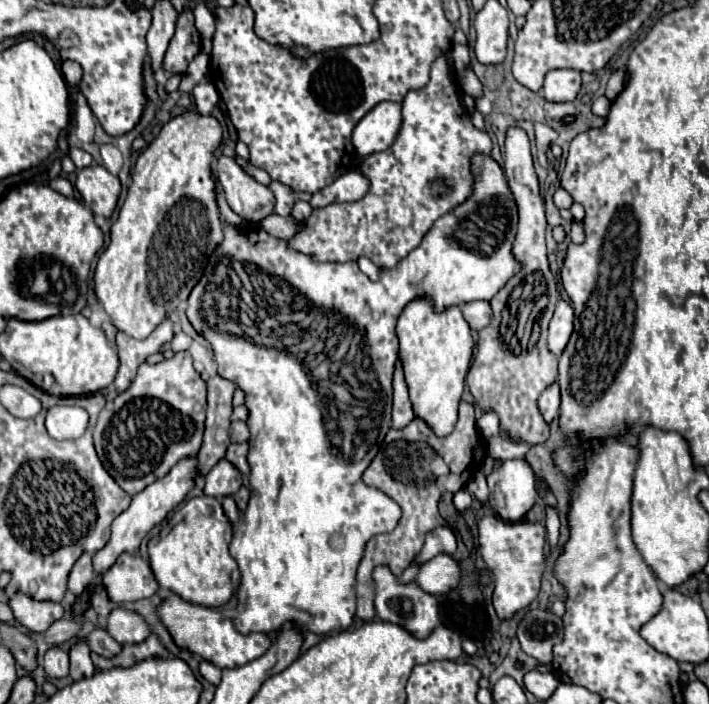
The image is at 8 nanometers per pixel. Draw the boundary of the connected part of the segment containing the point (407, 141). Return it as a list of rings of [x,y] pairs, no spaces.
[[[441,54],[431,64],[431,78],[421,90],[409,90],[401,108],[403,108],[403,124],[397,140],[385,152],[371,154],[361,164],[361,174],[369,180],[367,194],[357,202],[335,202],[327,208],[313,210],[311,218],[305,222],[305,230],[289,240],[289,246],[311,254],[319,262],[349,262],[359,256],[367,256],[377,266],[393,268],[399,258],[409,254],[415,246],[419,246],[421,238],[433,226],[433,220],[441,218],[445,212],[461,204],[471,194],[471,156],[475,152],[491,152],[493,140],[487,132],[477,130],[471,124],[471,116],[463,106],[461,86],[455,84],[455,70],[449,64],[449,56]]]

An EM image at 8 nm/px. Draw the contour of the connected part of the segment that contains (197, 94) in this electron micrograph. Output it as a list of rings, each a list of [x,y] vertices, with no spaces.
[[[201,82],[193,88],[193,98],[195,98],[195,106],[197,106],[197,112],[201,116],[209,114],[213,110],[213,106],[219,102],[219,94],[215,90],[213,84],[209,82]]]

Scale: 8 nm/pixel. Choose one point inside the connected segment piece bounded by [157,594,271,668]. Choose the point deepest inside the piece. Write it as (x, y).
(205, 631)

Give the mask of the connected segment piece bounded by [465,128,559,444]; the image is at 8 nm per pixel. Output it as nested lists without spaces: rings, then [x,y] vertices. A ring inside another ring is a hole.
[[[509,128],[505,138],[505,176],[509,188],[517,200],[519,208],[519,228],[517,240],[513,244],[513,254],[523,262],[521,272],[517,272],[491,300],[493,320],[487,328],[479,332],[477,354],[467,372],[465,384],[473,394],[481,412],[495,412],[499,416],[501,434],[527,442],[541,444],[549,438],[549,426],[537,412],[537,400],[541,392],[557,380],[557,358],[547,348],[547,326],[555,312],[559,300],[557,280],[549,270],[547,248],[545,248],[545,204],[539,194],[539,182],[531,160],[529,138],[521,128]],[[509,308],[511,324],[505,324],[505,344],[499,334],[499,324],[503,320],[503,310]]]

